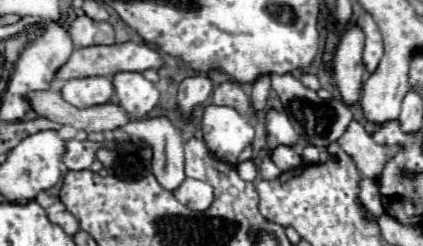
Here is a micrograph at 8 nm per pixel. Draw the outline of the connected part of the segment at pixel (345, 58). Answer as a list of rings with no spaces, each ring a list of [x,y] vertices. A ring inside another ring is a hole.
[[[349,25],[337,49],[333,67],[333,79],[345,105],[355,105],[361,99],[363,71],[365,71],[361,53],[363,53],[363,31],[357,25]]]

